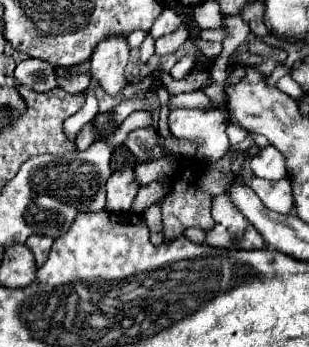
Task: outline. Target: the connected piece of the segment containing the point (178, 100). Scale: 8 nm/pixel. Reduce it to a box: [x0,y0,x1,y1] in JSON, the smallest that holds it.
[169,91,213,111]

